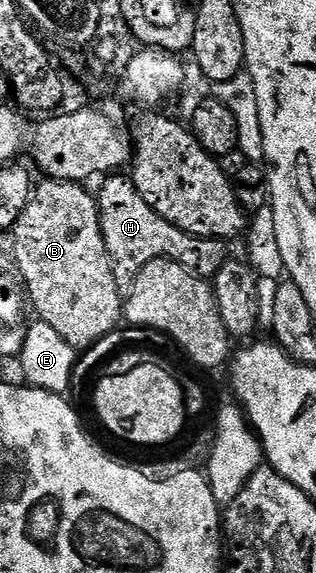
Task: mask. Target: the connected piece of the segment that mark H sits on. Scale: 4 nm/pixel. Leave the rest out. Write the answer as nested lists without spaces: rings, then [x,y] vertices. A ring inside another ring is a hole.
[[[112,174],[103,181],[98,191],[98,207],[100,210],[100,229],[106,244],[108,257],[112,260],[112,270],[117,284],[131,285],[136,273],[141,272],[152,260],[173,260],[183,268],[193,269],[197,276],[214,278],[218,270],[230,259],[229,245],[223,240],[191,236],[178,226],[166,222],[138,194],[131,179],[124,174]]]

